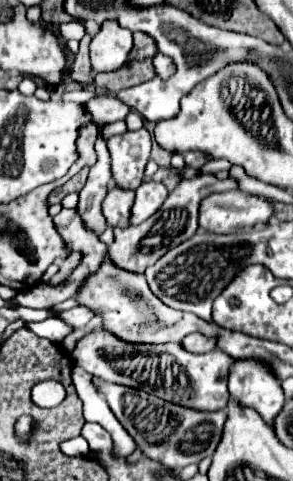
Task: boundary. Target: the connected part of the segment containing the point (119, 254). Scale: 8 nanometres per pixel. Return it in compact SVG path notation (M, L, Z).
M208 173L208 175L194 177L194 179L182 179L178 183L178 187L174 191L170 191L164 205L152 217L148 217L144 223L136 225L136 227L132 225L126 229L114 227L114 243L110 245L110 261L124 271L144 273L170 247L180 245L182 241L190 239L196 233L196 229L198 229L198 203L206 195L210 195L214 191L232 191L232 189L238 189L238 181L232 177L218 179L216 175Z

